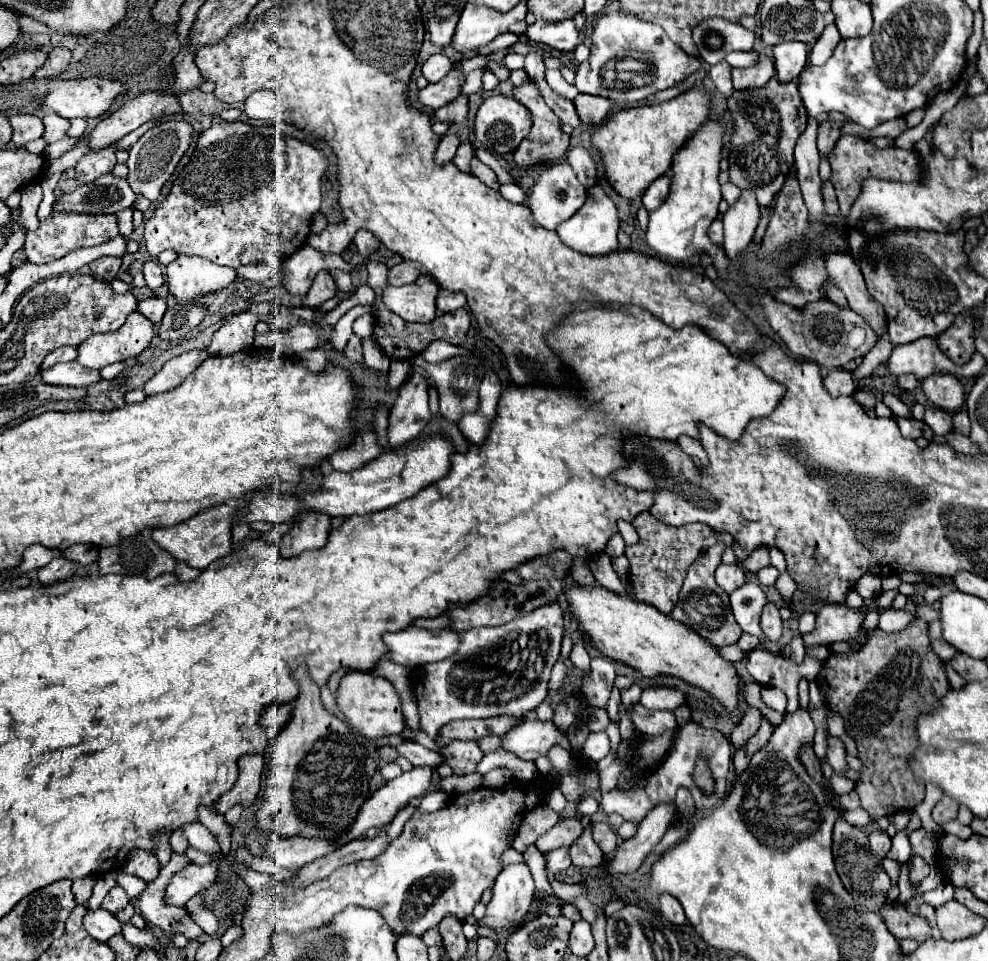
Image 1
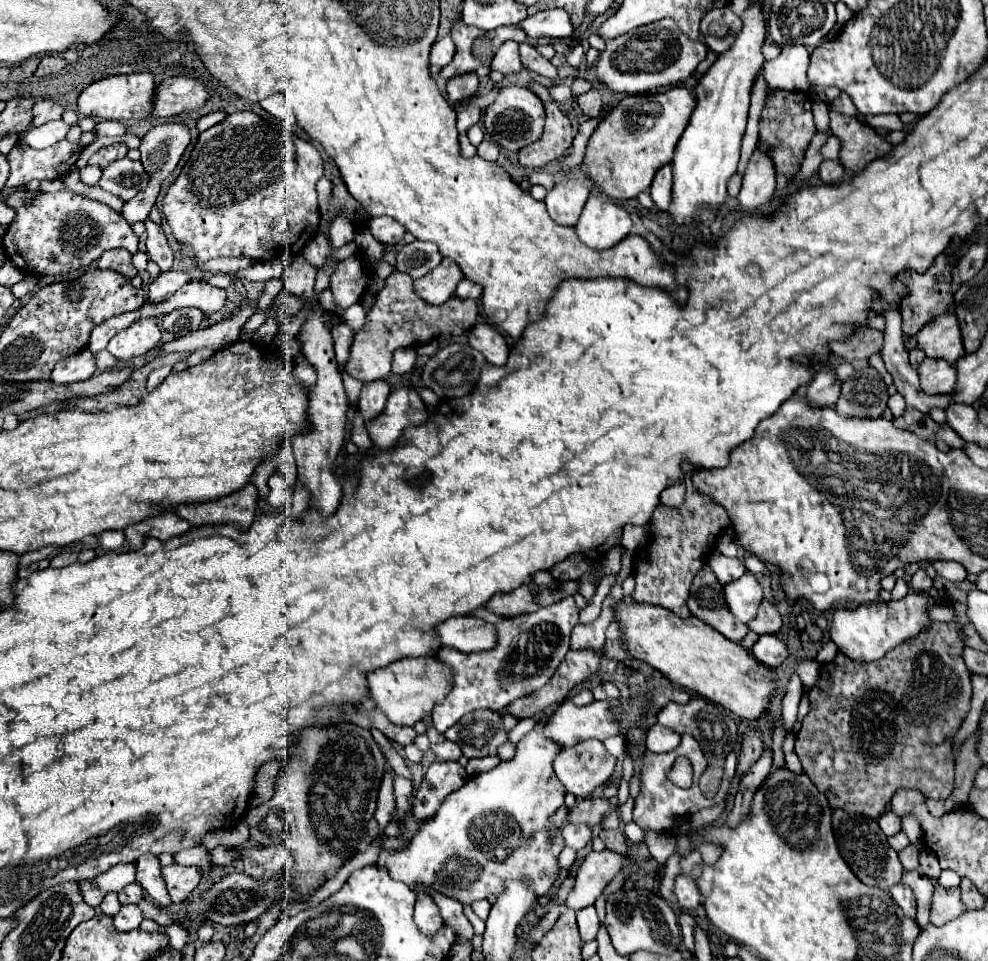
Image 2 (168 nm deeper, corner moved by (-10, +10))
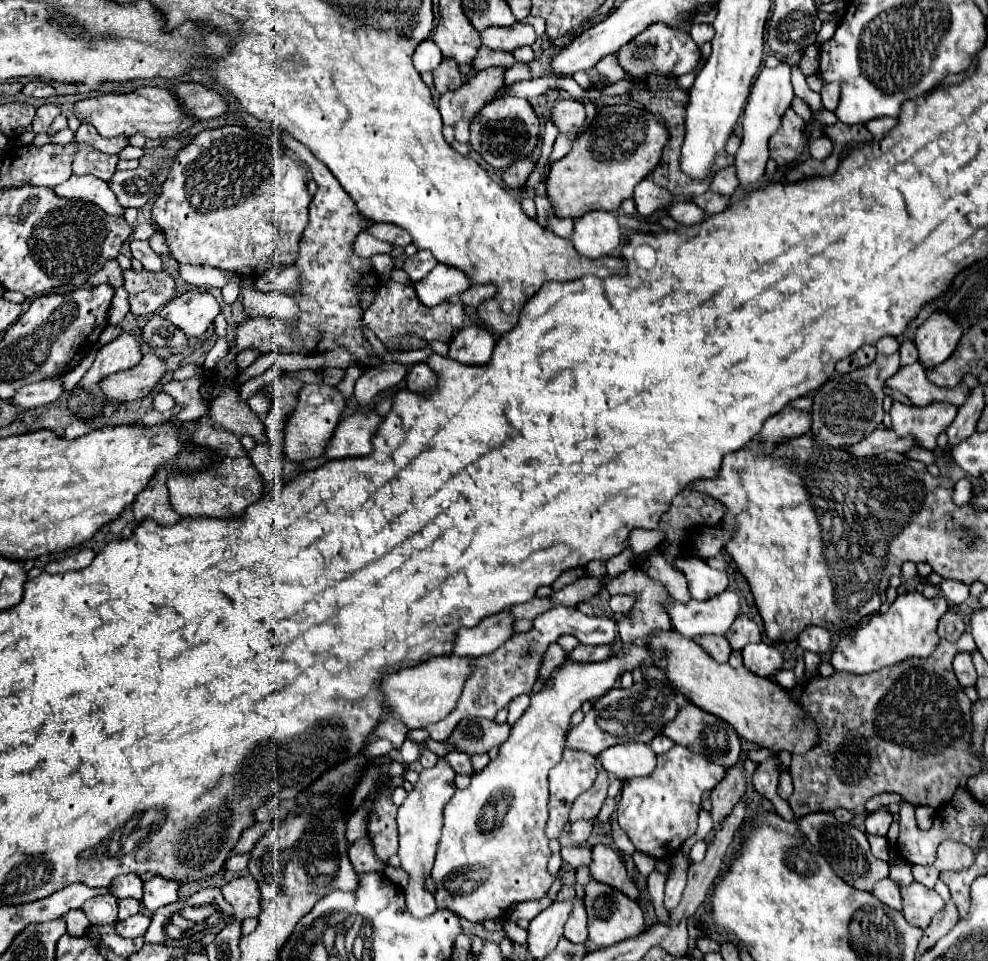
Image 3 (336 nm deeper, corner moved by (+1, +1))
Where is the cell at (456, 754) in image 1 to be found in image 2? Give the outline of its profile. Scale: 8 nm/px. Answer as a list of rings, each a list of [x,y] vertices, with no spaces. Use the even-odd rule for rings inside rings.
[[[494,710],[466,714],[444,736],[456,742],[466,758],[492,756],[496,754],[498,746],[508,740],[508,732],[502,726],[502,716]]]

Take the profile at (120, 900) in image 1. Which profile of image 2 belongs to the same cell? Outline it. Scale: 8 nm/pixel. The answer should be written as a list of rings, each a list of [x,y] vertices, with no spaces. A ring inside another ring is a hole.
[[[138,884],[126,886],[122,892],[118,892],[118,896],[120,896],[120,902],[122,902],[122,904],[138,904],[138,902],[144,898],[142,888],[140,888]]]

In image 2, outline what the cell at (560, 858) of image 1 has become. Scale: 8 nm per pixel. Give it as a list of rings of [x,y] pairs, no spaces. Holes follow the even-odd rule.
[[[568,822],[562,828],[562,836],[564,836],[568,846],[572,846],[574,850],[582,850],[592,838],[592,826],[580,826],[580,824],[570,824]]]

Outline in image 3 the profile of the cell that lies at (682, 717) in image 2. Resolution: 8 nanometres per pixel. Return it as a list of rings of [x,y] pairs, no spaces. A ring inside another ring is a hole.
[[[687,703],[687,705],[679,707],[675,719],[669,721],[661,729],[661,733],[665,737],[669,737],[671,741],[675,741],[677,745],[683,745],[689,751],[703,755],[709,761],[713,761],[713,763],[717,763],[717,765],[721,765],[725,769],[733,767],[739,761],[739,755],[741,755],[741,741],[739,741],[739,735],[735,733],[735,729],[729,723],[725,723],[723,719],[695,707],[693,703]]]

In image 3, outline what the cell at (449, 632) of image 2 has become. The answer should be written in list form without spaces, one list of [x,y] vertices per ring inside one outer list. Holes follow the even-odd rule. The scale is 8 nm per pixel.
[[[505,611],[485,617],[477,627],[463,627],[453,639],[451,655],[457,657],[483,657],[493,653],[509,635],[513,635],[513,621]]]

